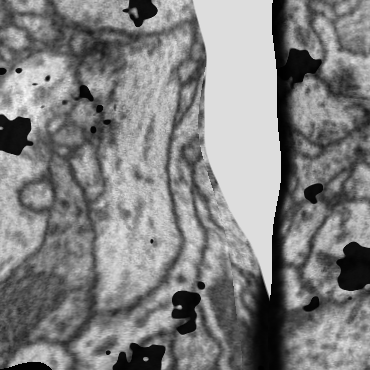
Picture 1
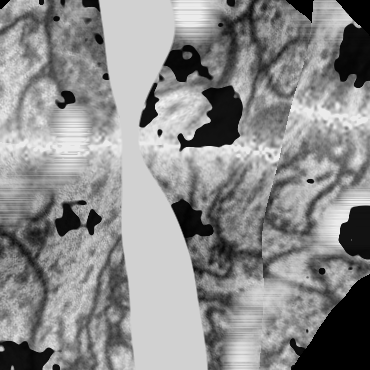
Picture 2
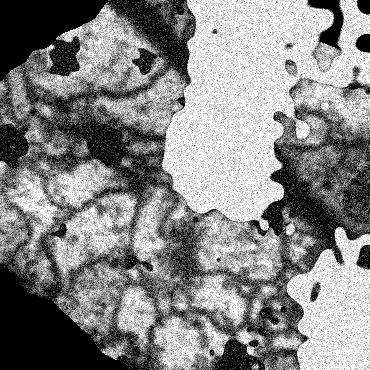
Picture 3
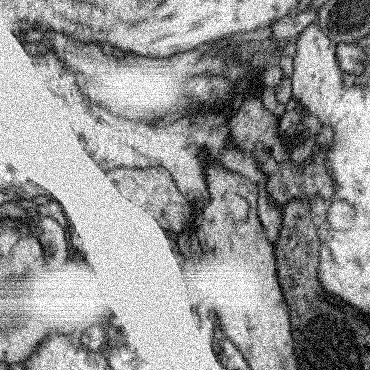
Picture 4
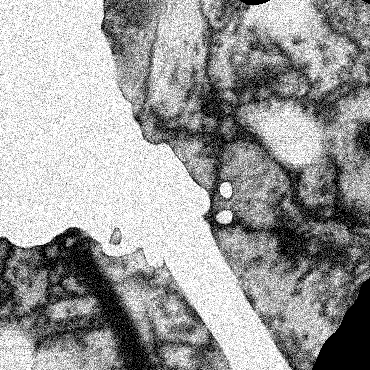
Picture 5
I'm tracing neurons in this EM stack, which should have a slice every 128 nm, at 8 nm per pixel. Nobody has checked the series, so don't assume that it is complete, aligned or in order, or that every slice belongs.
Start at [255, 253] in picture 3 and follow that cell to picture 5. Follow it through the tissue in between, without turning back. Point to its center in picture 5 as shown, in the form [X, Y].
[254, 189]

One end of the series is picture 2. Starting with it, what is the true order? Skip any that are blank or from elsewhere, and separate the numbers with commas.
2, 3, 1, 4, 5

